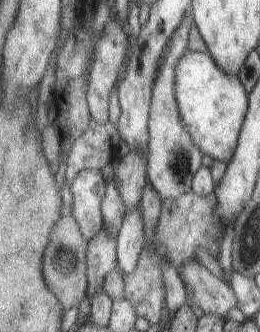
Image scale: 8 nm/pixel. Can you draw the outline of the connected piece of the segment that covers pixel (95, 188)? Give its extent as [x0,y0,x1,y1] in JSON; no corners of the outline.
[72,169,106,241]

